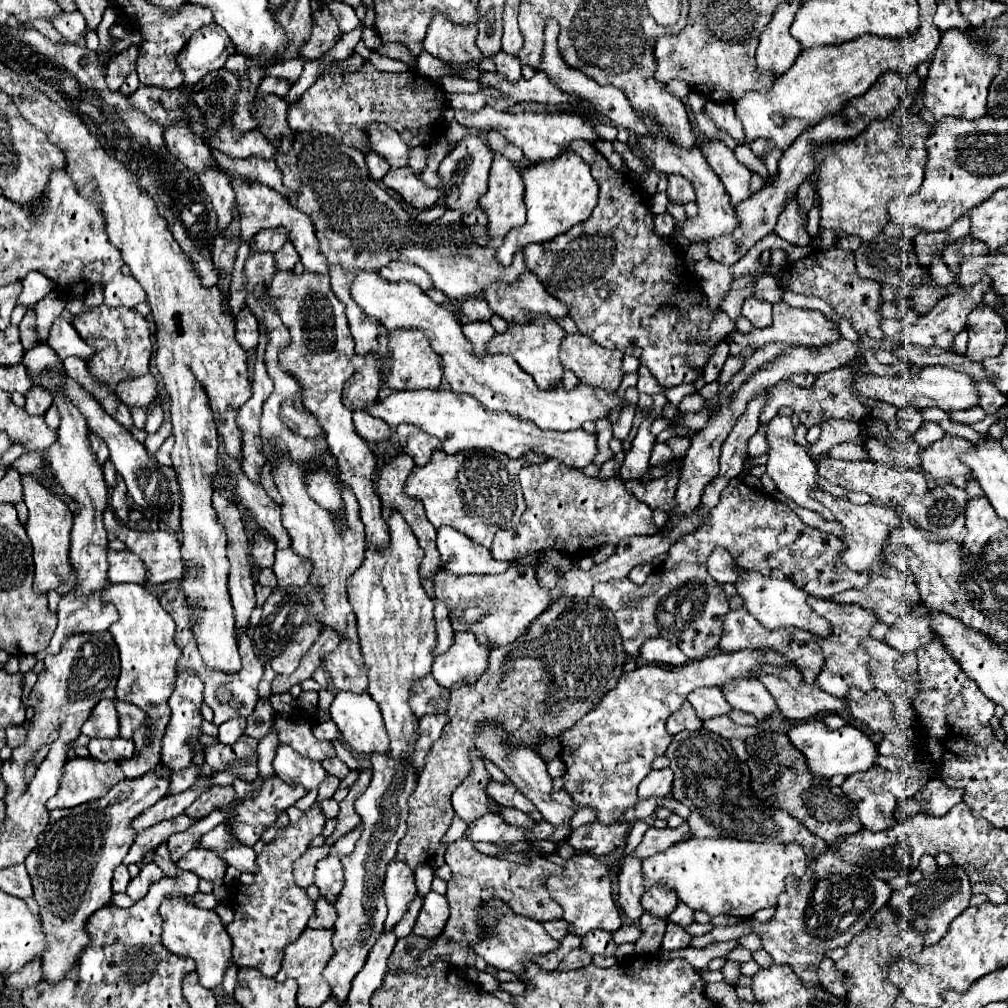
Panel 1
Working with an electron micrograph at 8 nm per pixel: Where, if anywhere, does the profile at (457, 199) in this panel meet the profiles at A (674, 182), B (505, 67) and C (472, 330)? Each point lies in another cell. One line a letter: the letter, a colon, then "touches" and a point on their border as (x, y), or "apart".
A: apart
B: apart
C: apart

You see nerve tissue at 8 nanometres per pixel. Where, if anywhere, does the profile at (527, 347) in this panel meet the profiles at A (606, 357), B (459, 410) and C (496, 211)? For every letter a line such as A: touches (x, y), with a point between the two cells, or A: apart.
A: touches (559, 352)
B: apart
C: apart

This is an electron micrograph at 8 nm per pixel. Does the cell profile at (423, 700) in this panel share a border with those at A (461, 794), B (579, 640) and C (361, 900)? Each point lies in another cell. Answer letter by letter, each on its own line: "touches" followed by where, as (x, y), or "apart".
A: apart
B: touches (448, 700)
C: touches (410, 693)

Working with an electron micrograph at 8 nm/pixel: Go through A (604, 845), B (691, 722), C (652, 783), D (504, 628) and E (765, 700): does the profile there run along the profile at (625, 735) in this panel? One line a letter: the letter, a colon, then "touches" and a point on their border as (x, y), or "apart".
A: touches (606, 823)
B: touches (671, 715)
C: touches (640, 783)
D: apart
E: touches (735, 678)

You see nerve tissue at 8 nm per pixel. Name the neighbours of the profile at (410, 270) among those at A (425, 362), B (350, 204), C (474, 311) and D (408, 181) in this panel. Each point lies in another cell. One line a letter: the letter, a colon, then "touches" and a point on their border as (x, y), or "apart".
A: apart
B: touches (411, 263)
C: apart
D: apart

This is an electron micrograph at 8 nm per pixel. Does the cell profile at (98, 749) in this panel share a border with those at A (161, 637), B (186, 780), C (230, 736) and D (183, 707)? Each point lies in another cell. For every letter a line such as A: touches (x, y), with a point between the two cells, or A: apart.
A: touches (133, 752)
B: apart
C: apart
D: apart

